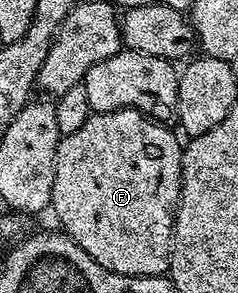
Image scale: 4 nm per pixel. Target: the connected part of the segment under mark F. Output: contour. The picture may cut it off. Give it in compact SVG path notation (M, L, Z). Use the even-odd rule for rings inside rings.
M118 109L108 113L92 113L84 125L68 137L60 136L57 147L57 163L53 175L53 195L50 208L55 209L55 217L60 221L62 232L71 237L94 261L101 263L114 273L134 277L161 277L171 268L171 239L175 228L175 209L179 206L179 192L183 178L183 145L170 133L166 124L152 121L150 117L136 109Z

